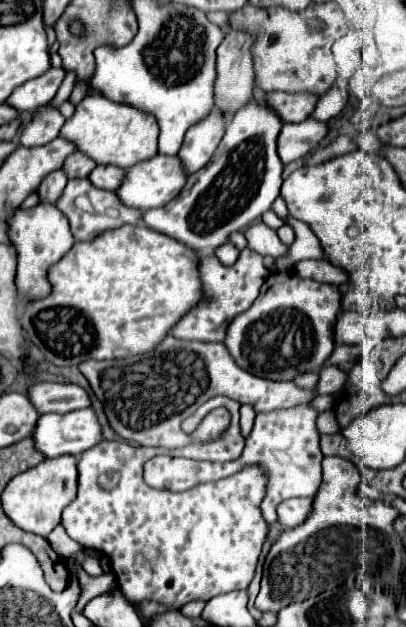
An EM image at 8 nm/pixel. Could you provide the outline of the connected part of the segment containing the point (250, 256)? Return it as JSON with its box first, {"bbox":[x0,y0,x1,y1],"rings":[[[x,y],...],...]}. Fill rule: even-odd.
{"bbox":[171,248,269,342],"rings":[[[243,248],[237,262],[233,266],[223,266],[215,255],[200,258],[197,264],[201,286],[203,286],[203,300],[195,310],[189,310],[171,330],[171,336],[181,340],[201,340],[201,342],[223,342],[227,326],[235,316],[251,308],[255,298],[259,296],[259,288],[269,276],[269,270],[263,266],[263,256]]]}

